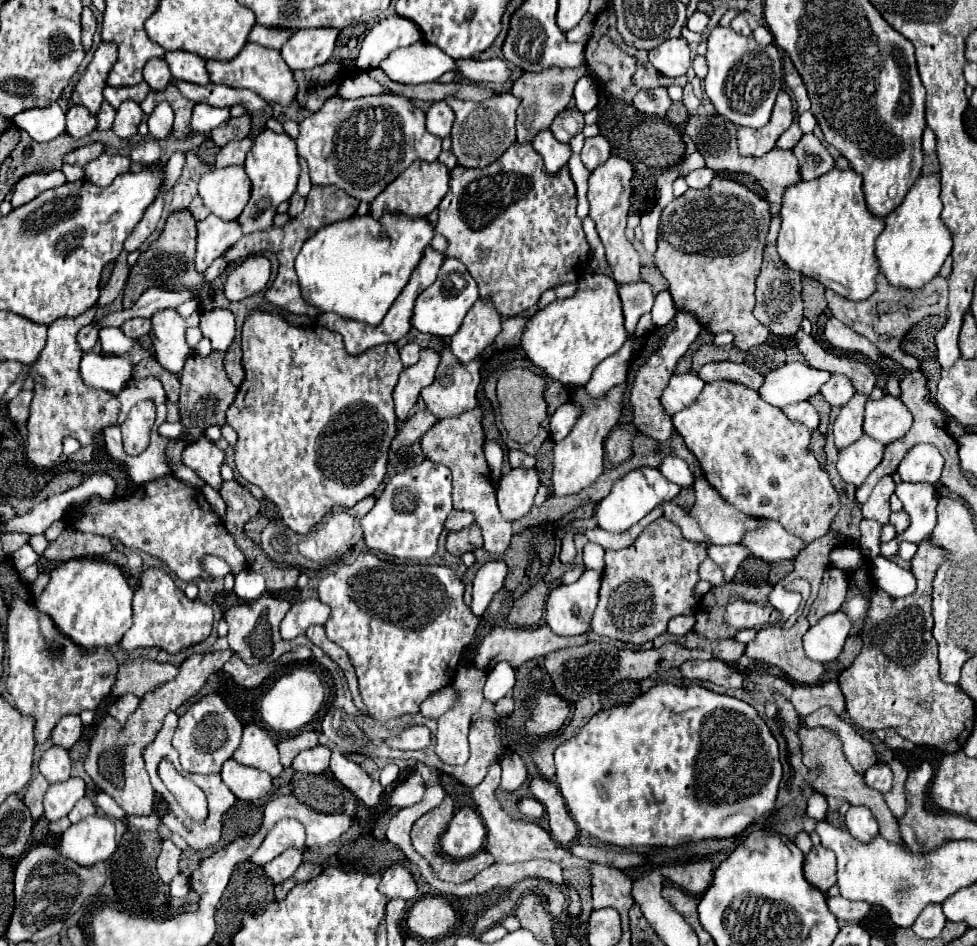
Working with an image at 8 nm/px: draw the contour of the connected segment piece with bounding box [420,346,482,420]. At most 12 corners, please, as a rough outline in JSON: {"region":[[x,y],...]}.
{"region":[[446,346],[420,396],[440,420],[478,406],[480,358],[460,364]]}

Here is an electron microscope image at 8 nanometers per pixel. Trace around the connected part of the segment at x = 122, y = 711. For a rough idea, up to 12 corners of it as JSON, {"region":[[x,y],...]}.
{"region":[[124,694],[108,706],[108,714],[124,724],[140,698]]}

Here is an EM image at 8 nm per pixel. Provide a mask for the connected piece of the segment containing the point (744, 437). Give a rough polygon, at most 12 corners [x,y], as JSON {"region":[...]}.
{"region":[[728,380],[672,422],[708,482],[806,544],[840,508],[812,432]]}

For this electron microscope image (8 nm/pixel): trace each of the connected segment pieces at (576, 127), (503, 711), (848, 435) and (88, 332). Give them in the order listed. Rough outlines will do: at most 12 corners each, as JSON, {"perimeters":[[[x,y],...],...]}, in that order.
{"perimeters":[[[570,108],[550,126],[554,138],[568,142],[584,128],[584,114]],[[512,694],[494,704],[498,716],[510,716],[514,710]],[[854,394],[834,422],[836,448],[856,442],[864,422],[864,394]],[[92,324],[78,332],[78,344],[84,352],[98,342],[98,328]]]}

